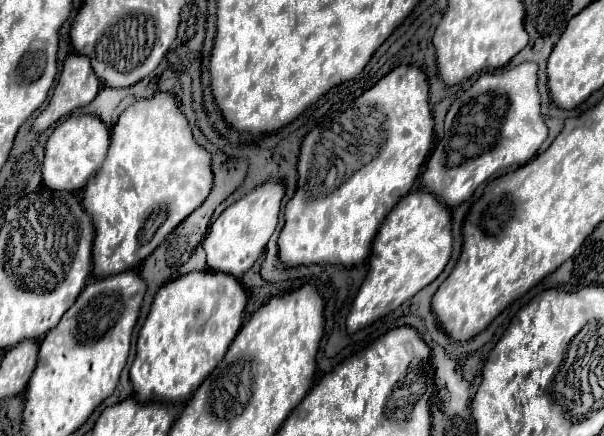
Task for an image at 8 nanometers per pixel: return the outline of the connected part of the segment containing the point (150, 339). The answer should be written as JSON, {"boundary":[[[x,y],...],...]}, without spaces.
{"boundary":[[[188,272],[166,282],[156,292],[150,314],[138,334],[136,358],[130,366],[136,400],[188,400],[204,378],[220,364],[238,334],[246,300],[242,284],[224,272]]]}

